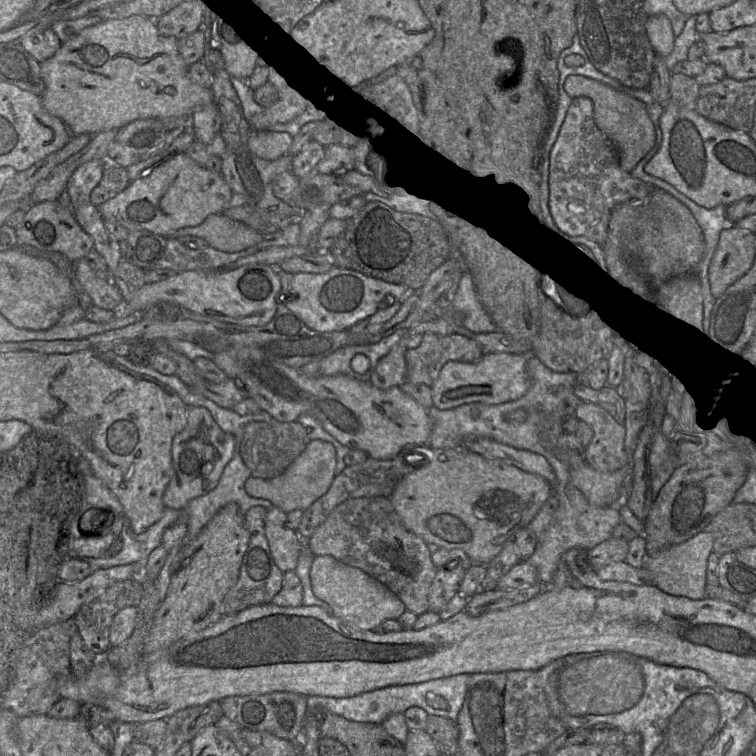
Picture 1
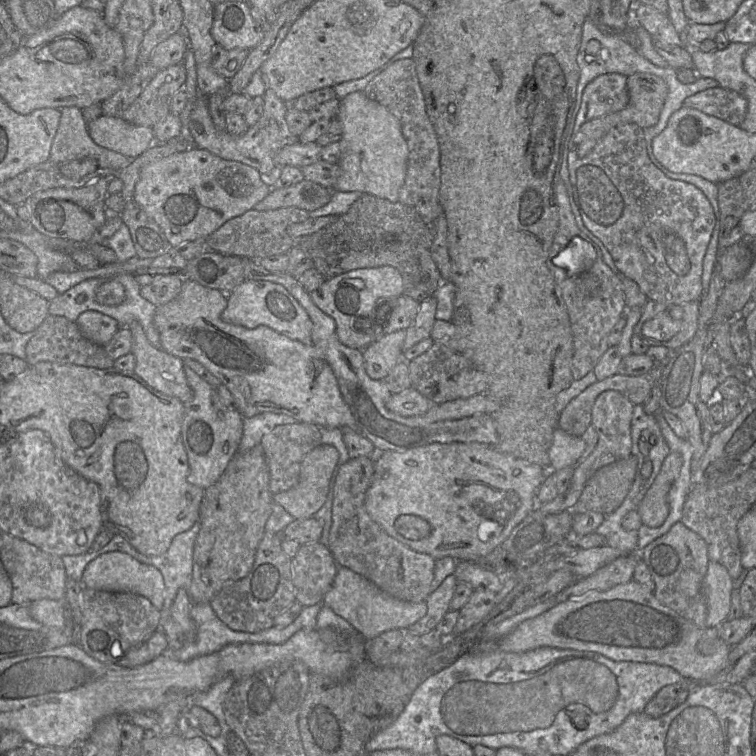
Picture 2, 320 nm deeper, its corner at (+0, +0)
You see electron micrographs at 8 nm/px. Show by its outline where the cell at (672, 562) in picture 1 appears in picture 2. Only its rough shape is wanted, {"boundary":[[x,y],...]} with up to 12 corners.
{"boundary":[[709,561],[702,582],[707,627],[727,620],[734,580]]}

